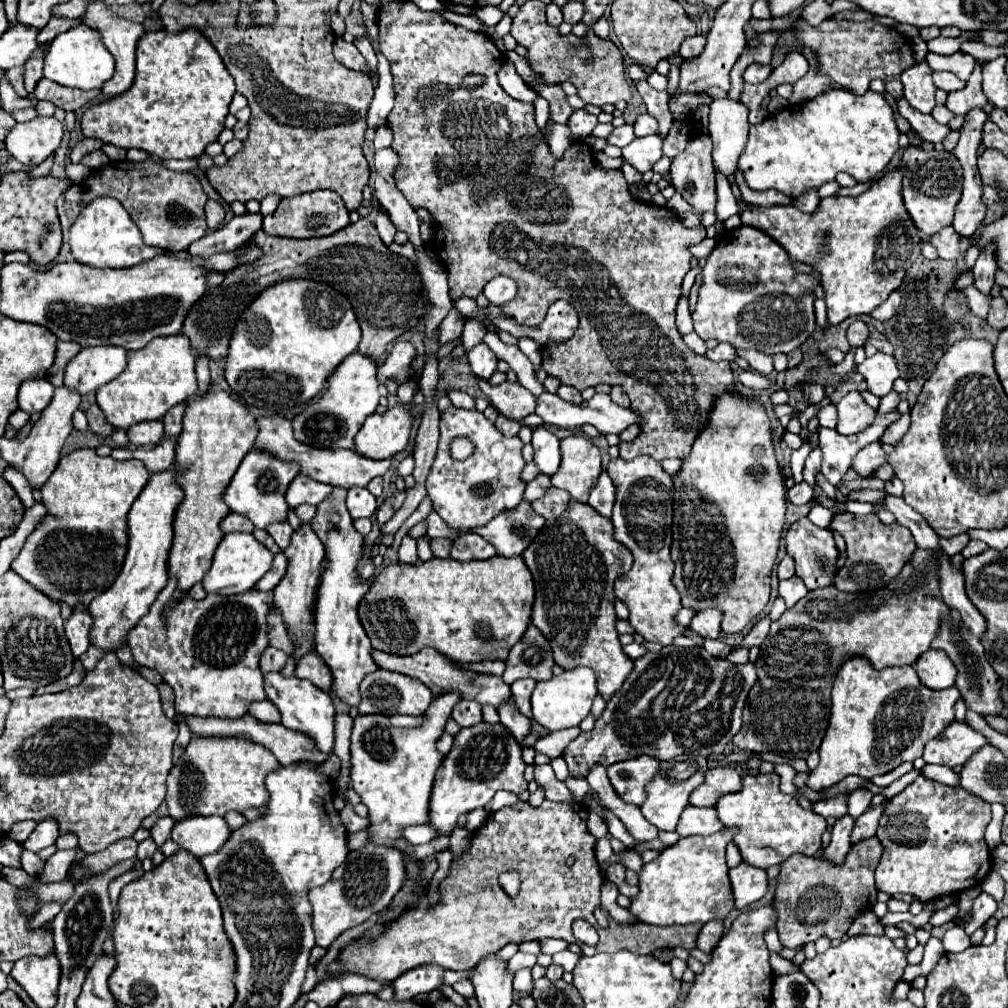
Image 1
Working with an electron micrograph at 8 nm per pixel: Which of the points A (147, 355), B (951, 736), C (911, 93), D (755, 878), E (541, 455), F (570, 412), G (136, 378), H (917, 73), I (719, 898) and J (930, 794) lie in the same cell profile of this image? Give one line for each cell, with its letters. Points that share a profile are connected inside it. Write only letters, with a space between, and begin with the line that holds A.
A G
B
C H
D
E
F
I
J

